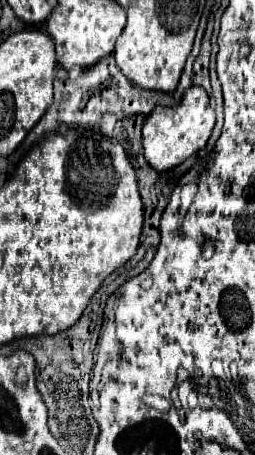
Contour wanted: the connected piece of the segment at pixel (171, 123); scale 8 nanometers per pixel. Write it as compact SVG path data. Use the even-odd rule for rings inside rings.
M190 87L176 107L156 107L142 127L144 135L144 157L150 163L152 169L158 173L164 173L182 161L186 161L190 155L206 147L206 141L210 139L210 133L214 129L214 109L210 107L208 93L202 87Z

